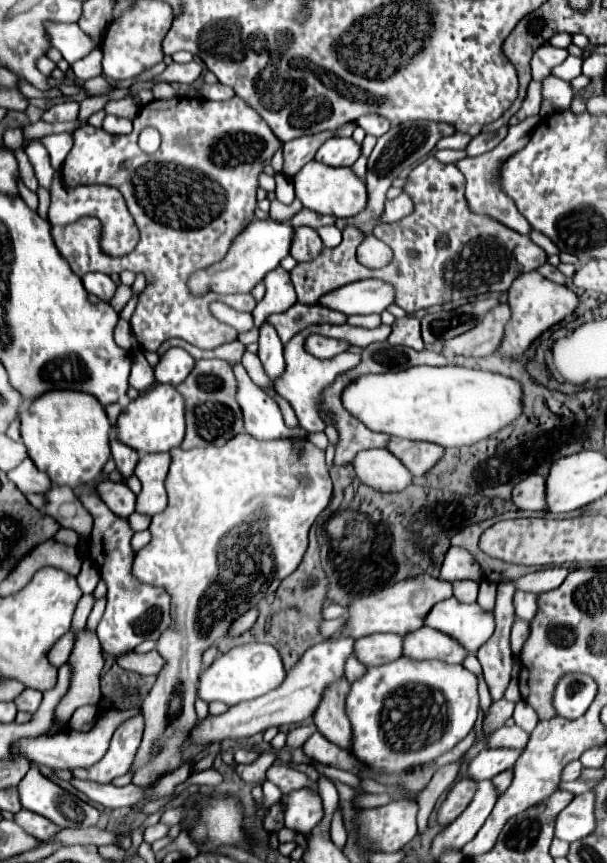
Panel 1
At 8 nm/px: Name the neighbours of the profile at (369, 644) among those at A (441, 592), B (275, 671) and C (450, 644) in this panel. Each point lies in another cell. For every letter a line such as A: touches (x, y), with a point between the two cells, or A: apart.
A: touches (379, 632)
B: apart
C: touches (401, 645)

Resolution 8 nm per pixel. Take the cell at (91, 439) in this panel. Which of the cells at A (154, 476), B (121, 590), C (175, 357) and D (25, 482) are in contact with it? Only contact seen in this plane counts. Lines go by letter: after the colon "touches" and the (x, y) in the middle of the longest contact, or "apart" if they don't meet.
A: apart
B: touches (82, 485)
C: apart
D: touches (41, 470)

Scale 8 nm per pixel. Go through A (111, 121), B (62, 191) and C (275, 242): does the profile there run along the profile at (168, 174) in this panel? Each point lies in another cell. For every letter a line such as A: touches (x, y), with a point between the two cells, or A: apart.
A: touches (118, 134)
B: touches (100, 220)
C: touches (214, 263)

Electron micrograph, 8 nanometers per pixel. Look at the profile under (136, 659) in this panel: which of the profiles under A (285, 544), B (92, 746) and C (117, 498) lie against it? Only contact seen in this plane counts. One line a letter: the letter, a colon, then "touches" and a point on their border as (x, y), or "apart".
A: touches (162, 658)
B: apart
C: apart

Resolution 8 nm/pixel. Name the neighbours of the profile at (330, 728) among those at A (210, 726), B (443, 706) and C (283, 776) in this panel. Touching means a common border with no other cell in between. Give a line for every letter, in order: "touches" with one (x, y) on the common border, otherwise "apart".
A: touches (322, 696)
B: touches (348, 717)
C: apart

